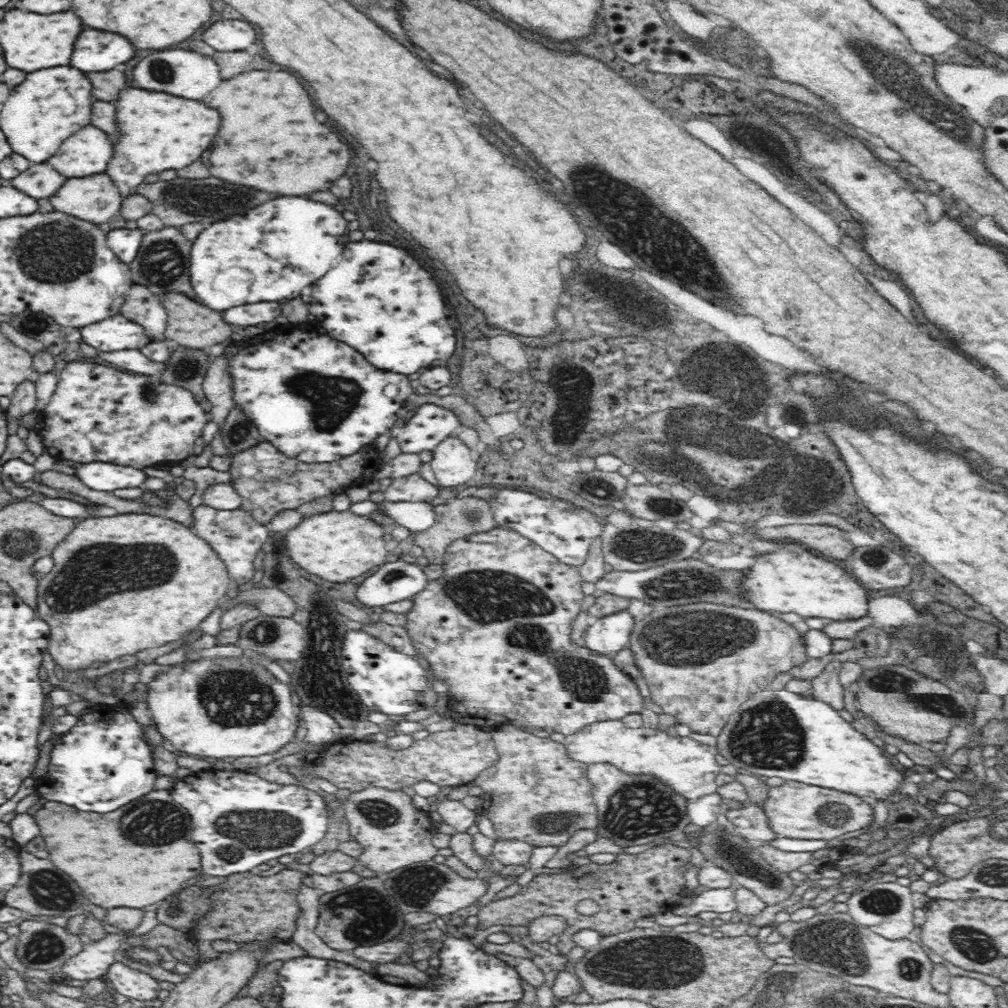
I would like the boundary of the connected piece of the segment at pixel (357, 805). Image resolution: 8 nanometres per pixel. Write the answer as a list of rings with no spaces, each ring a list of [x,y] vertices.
[[[372,786],[360,792],[351,792],[343,807],[346,830],[363,848],[360,864],[382,877],[400,867],[429,862],[438,854],[439,849],[432,844],[437,827],[432,824],[429,812],[416,809],[411,797],[402,790]]]

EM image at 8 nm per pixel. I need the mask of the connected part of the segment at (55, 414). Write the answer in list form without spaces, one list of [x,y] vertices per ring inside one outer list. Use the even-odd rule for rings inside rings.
[[[70,361],[58,374],[58,384],[50,402],[39,412],[33,430],[38,433],[48,455],[74,463],[106,462],[132,466],[148,473],[172,466],[192,456],[194,444],[207,425],[206,413],[185,388],[167,386],[152,375],[128,374],[106,365]]]

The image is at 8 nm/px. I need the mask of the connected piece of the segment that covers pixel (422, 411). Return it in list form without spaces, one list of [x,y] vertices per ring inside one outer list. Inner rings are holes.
[[[422,404],[413,414],[414,416],[410,416],[410,418],[402,416],[398,422],[395,422],[394,428],[388,432],[389,436],[398,440],[402,453],[419,454],[423,450],[432,451],[439,446],[444,438],[455,434],[461,424],[454,411],[436,406],[436,404]]]

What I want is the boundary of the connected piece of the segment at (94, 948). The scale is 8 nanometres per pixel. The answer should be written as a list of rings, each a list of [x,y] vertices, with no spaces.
[[[109,934],[98,942],[86,944],[82,952],[61,966],[62,982],[82,987],[86,981],[104,978],[110,966],[115,963],[114,953],[122,947],[126,937],[127,934]]]

